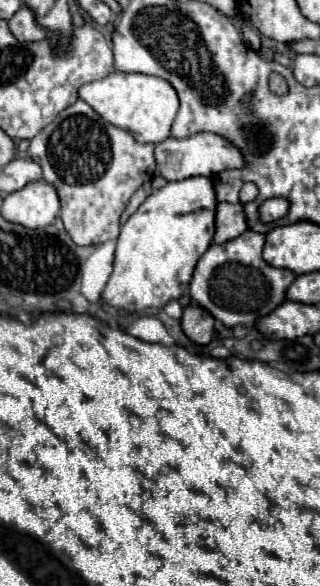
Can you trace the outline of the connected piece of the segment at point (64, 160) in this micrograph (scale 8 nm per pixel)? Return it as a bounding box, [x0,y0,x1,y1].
[27,99,155,245]

